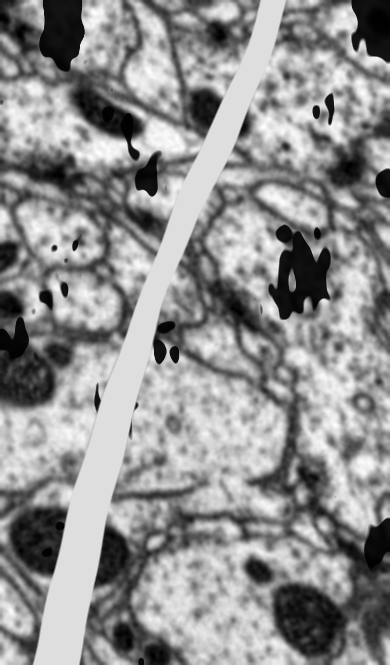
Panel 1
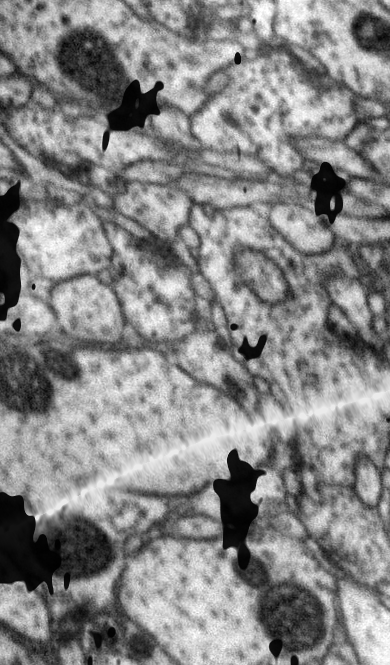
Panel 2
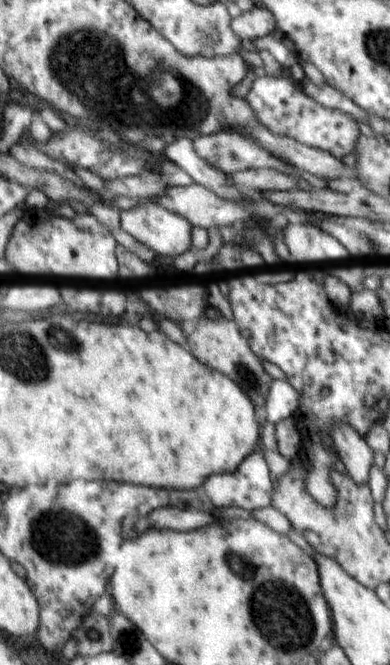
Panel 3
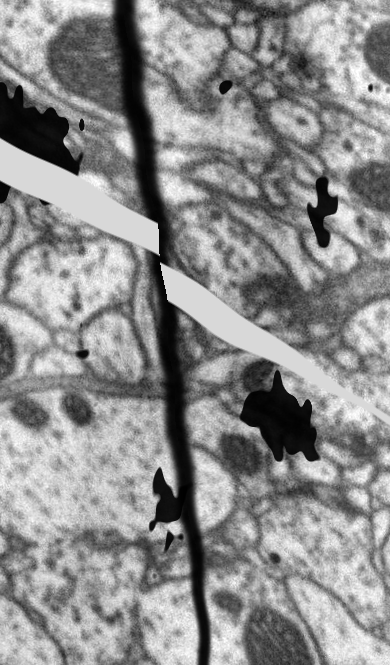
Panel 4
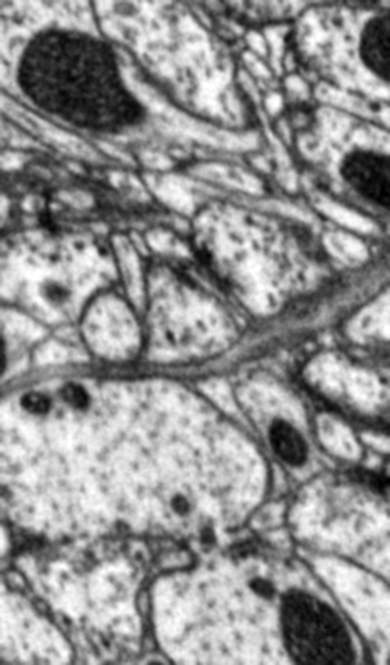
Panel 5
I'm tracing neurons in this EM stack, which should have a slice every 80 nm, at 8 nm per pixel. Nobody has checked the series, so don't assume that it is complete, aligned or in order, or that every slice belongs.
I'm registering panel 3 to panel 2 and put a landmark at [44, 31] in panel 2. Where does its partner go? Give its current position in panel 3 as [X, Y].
[51, 38]

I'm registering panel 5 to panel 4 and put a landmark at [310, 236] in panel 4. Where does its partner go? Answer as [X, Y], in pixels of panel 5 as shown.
[322, 233]

